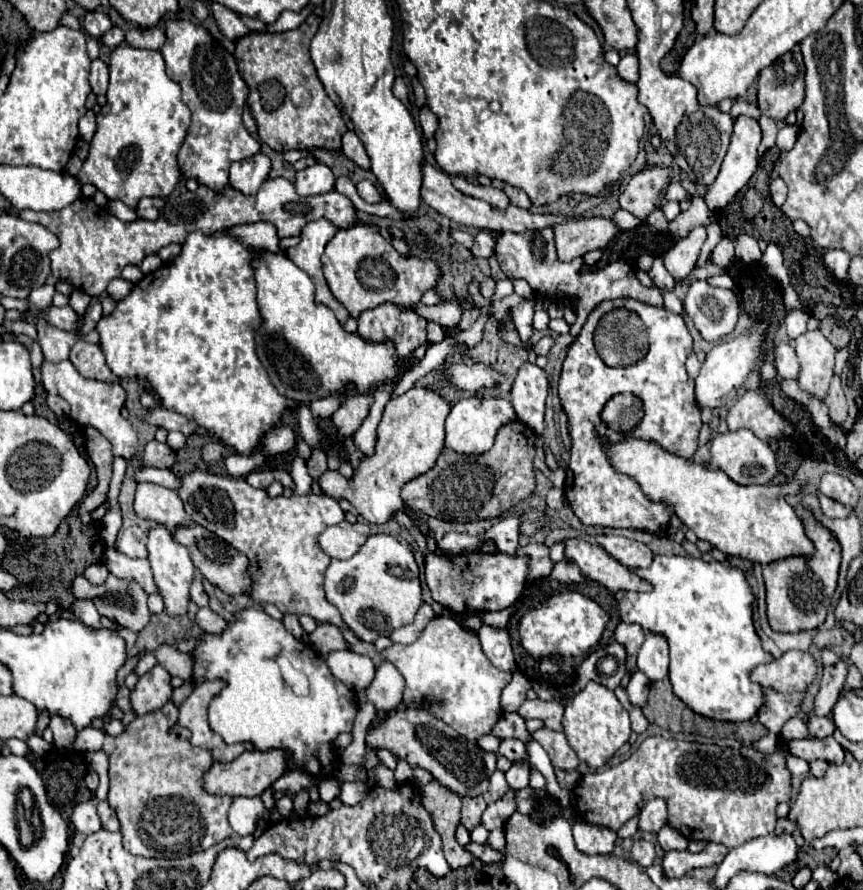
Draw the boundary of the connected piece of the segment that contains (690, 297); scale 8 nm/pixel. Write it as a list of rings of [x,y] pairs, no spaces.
[[[697,280],[689,288],[683,304],[705,340],[717,342],[733,332],[739,316],[739,300],[733,290],[717,288],[705,280]]]

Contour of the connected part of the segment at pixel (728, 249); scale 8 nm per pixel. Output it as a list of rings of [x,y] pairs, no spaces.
[[[723,238],[723,240],[713,248],[713,252],[711,252],[711,256],[709,256],[709,262],[717,264],[717,266],[723,266],[723,268],[727,268],[733,260],[735,260],[735,246],[733,246],[733,242],[731,242],[729,238]]]

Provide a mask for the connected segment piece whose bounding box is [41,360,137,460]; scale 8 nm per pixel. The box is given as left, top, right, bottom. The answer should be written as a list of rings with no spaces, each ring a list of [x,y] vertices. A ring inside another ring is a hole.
[[[45,360],[41,364],[41,380],[49,394],[57,394],[69,402],[73,420],[97,428],[113,444],[115,456],[123,456],[131,460],[131,456],[137,452],[137,434],[135,428],[121,416],[121,408],[125,404],[125,390],[121,388],[119,382],[107,384],[107,382],[83,378],[69,360],[61,360],[57,364]]]

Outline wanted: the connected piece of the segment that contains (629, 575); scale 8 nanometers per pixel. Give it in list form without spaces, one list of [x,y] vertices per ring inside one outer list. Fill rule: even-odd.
[[[571,538],[565,540],[565,554],[581,568],[583,576],[601,582],[611,592],[619,592],[619,590],[649,592],[653,588],[643,578],[637,578],[637,574],[633,574],[633,568],[609,556],[607,550],[601,548],[599,544],[591,546],[583,540]]]

